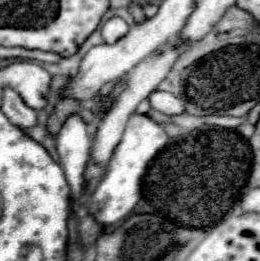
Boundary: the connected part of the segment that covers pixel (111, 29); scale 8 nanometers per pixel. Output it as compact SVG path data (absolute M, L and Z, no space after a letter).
M112 17L102 25L102 37L106 43L116 43L122 35L126 35L126 31L128 31L128 25L120 17Z

